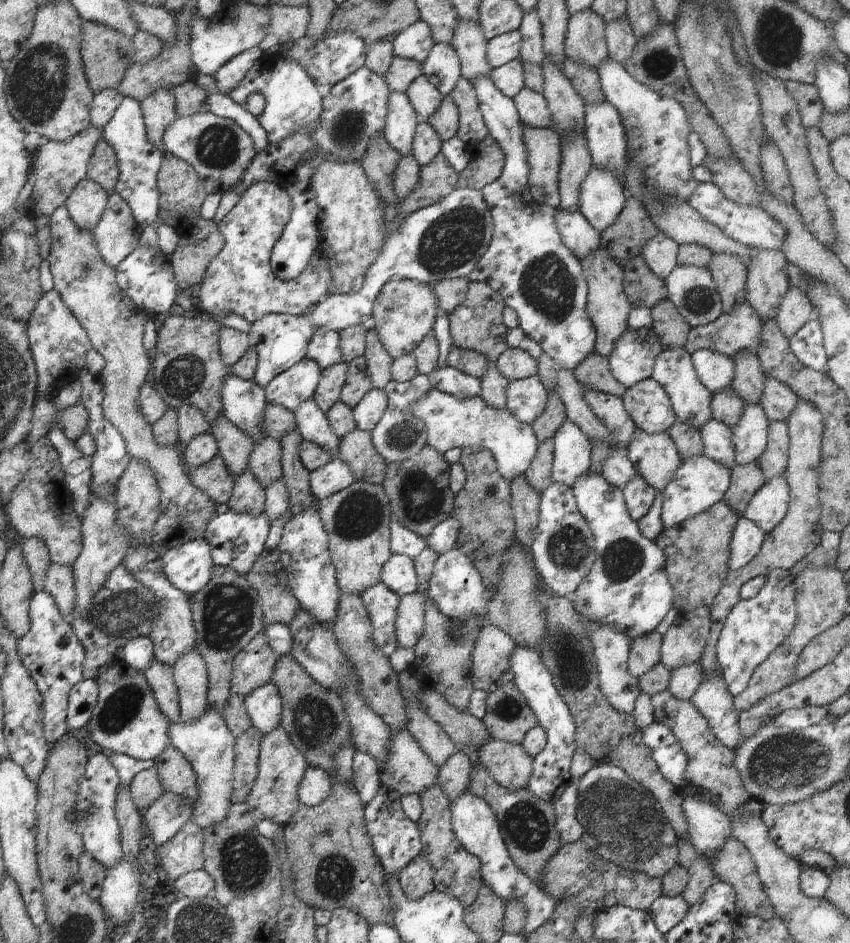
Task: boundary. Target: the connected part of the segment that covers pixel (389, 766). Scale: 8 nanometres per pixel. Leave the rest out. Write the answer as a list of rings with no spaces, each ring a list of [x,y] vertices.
[[[406,728],[391,732],[389,757],[379,766],[382,785],[396,789],[401,795],[417,794],[437,784],[439,768],[418,746]]]

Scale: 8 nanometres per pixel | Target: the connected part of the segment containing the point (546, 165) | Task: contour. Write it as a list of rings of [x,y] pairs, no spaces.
[[[521,124],[521,133],[530,169],[529,186],[542,188],[542,198],[535,202],[558,210],[561,206],[558,178],[562,160],[561,138],[552,128],[535,129],[524,124]]]

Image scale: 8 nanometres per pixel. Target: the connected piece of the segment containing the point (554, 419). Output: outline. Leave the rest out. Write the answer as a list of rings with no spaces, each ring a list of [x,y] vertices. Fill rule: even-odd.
[[[549,392],[543,413],[531,424],[539,444],[548,439],[553,439],[561,424],[567,419],[564,403],[556,393]]]

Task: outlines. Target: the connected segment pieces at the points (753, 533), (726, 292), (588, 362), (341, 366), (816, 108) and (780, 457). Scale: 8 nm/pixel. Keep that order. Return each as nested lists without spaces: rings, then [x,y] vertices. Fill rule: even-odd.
[[[743,516],[738,519],[730,541],[729,570],[746,566],[762,548],[765,532]]]
[[[728,253],[712,254],[708,269],[721,296],[722,312],[730,313],[734,307],[747,300],[748,268],[737,256]]]
[[[595,350],[576,366],[573,375],[580,384],[617,397],[624,396],[627,389],[612,376],[608,359]]]
[[[344,362],[336,363],[322,370],[320,382],[312,398],[322,412],[328,412],[336,401],[340,401],[347,372],[348,365]]]
[[[783,81],[783,83],[790,96],[797,102],[803,126],[806,129],[818,127],[825,108],[816,85],[805,85],[796,81]]]
[[[769,422],[767,445],[759,458],[759,467],[765,479],[784,477],[788,466],[789,432],[783,422]]]

